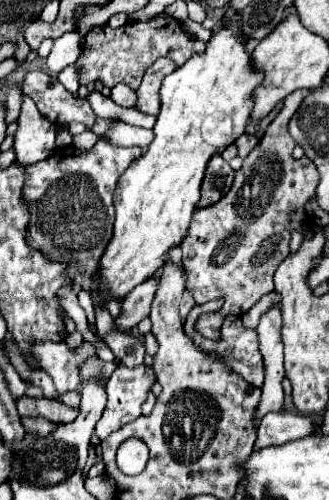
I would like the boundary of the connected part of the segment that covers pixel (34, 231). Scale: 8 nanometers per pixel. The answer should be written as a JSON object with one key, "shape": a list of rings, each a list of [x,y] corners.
{"shape":[[[101,137],[89,151],[57,149],[49,159],[27,167],[27,183],[23,189],[31,213],[27,243],[53,261],[69,263],[73,281],[91,293],[95,291],[99,257],[103,257],[103,249],[107,249],[113,233],[113,191],[119,177],[139,155],[139,147],[119,147]]]}

